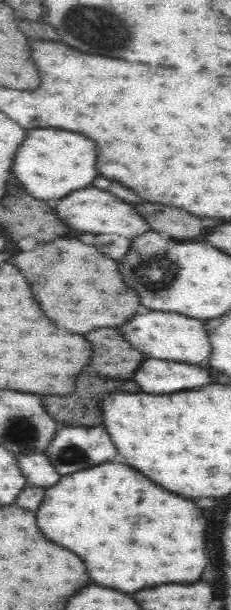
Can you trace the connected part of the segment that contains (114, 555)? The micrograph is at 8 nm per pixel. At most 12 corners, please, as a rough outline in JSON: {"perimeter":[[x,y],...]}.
{"perimeter":[[119,462],[61,476],[35,522],[89,580],[193,584],[193,502]]}

